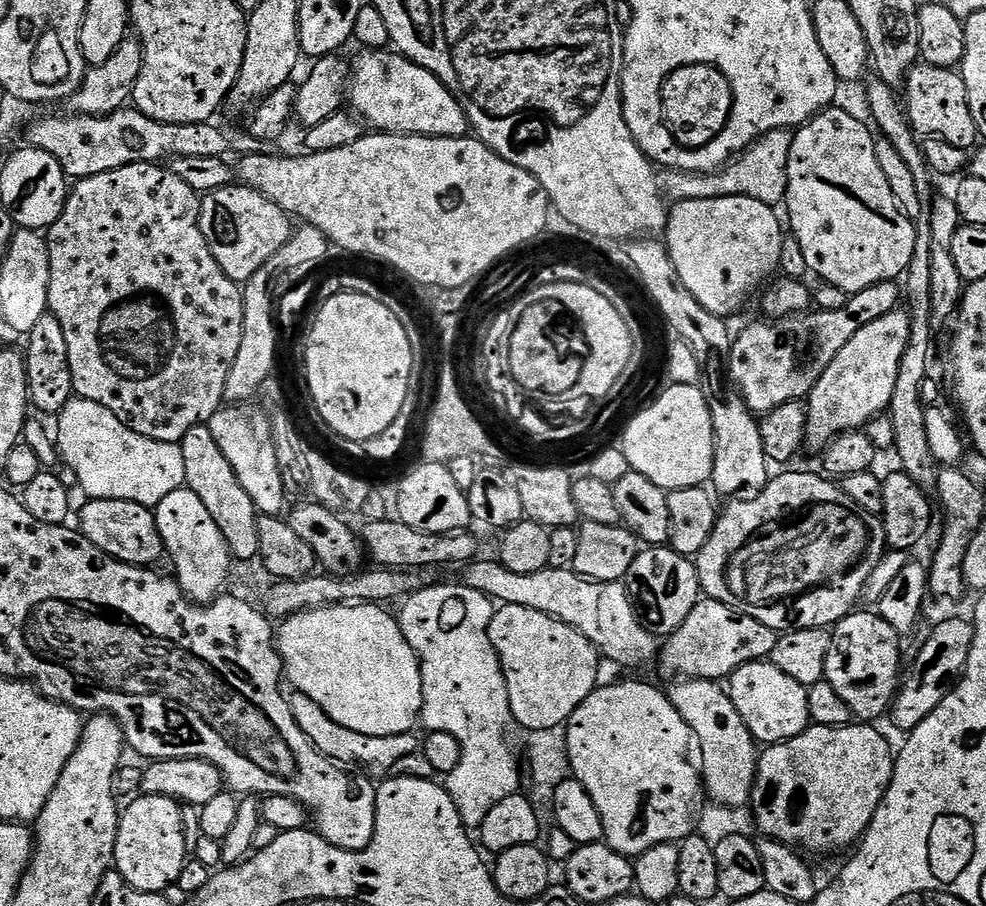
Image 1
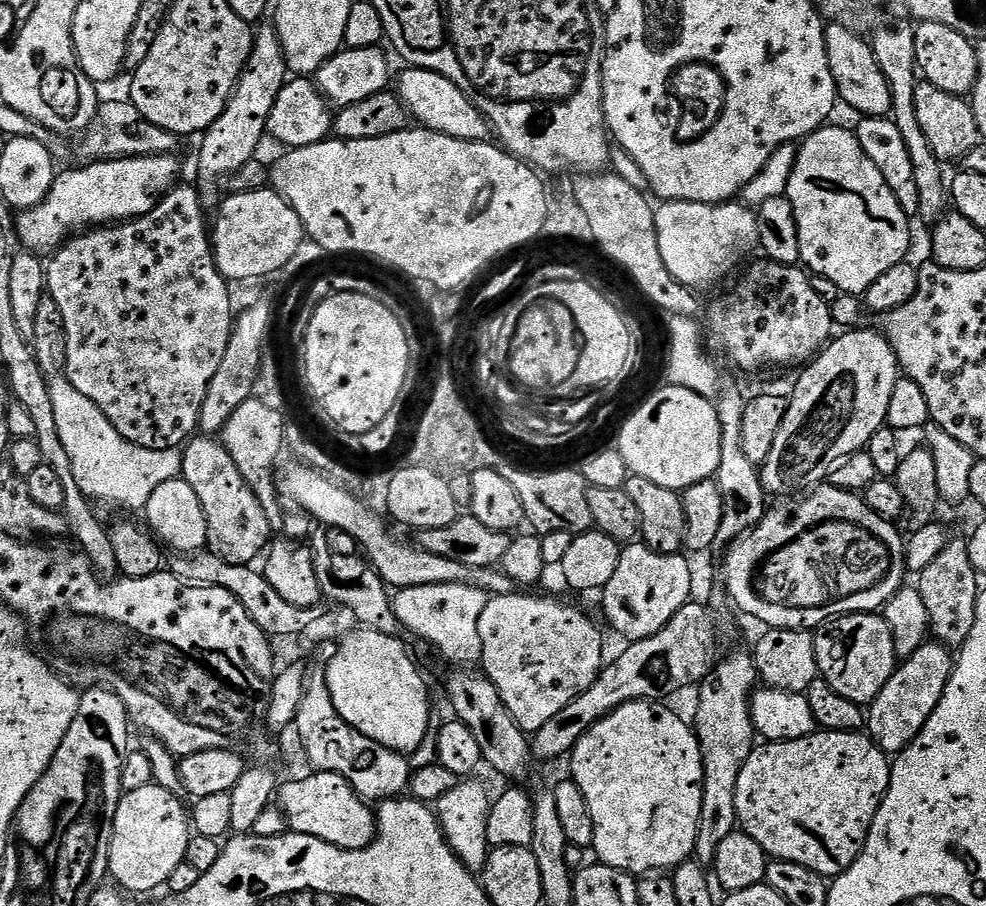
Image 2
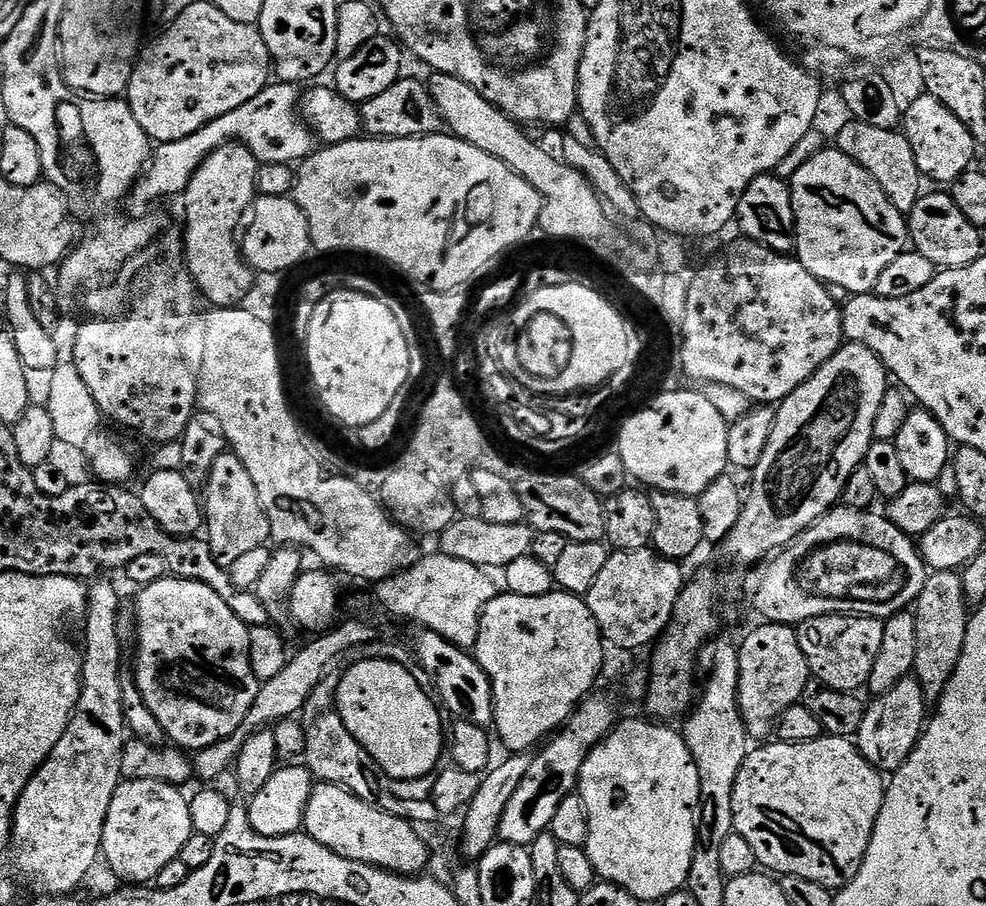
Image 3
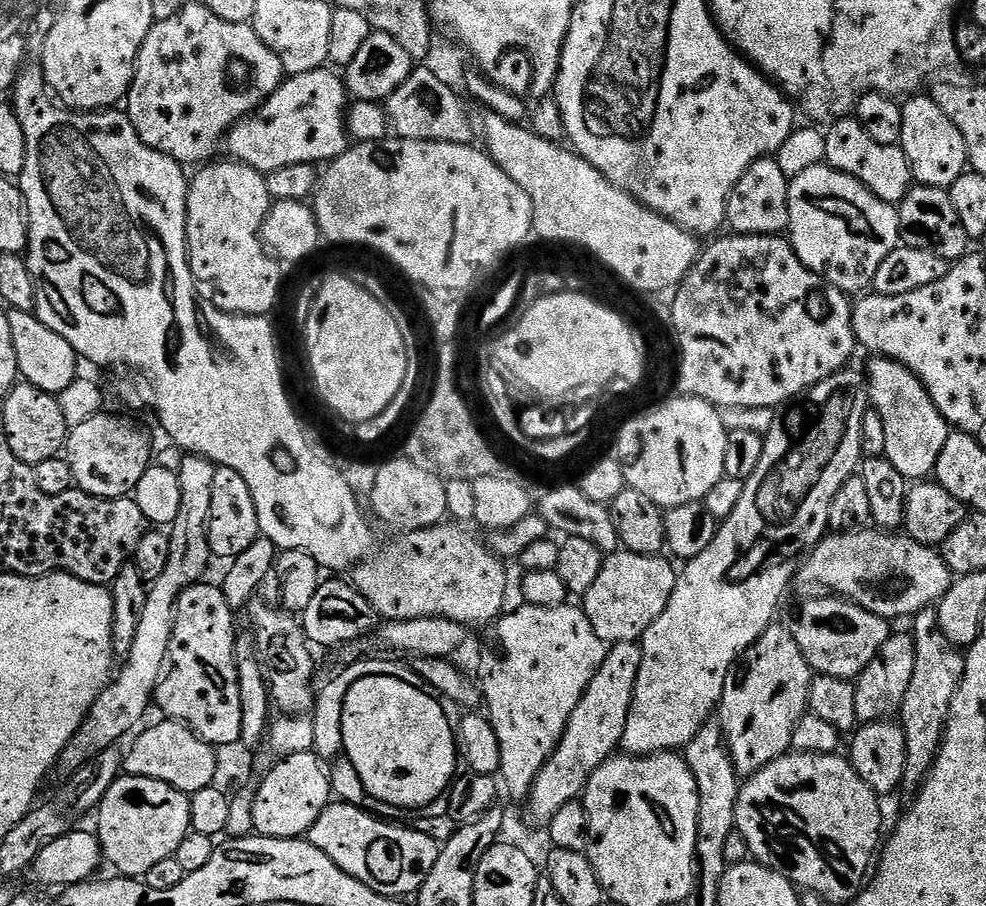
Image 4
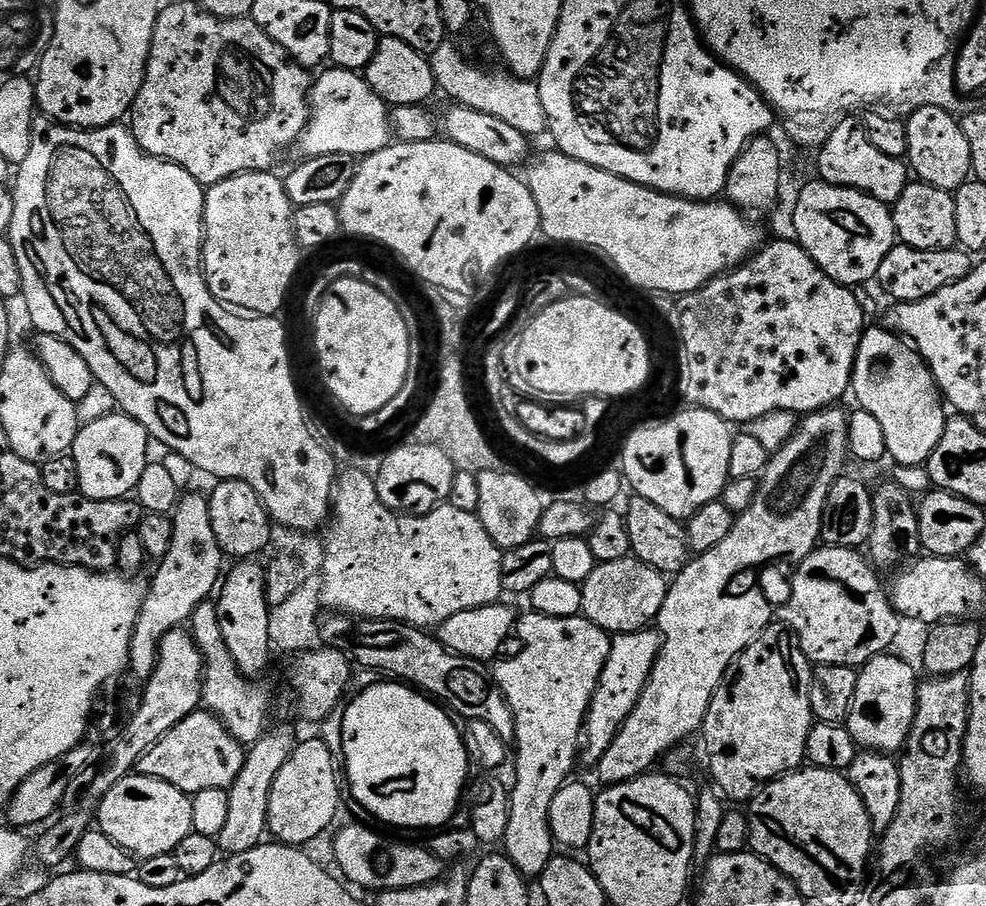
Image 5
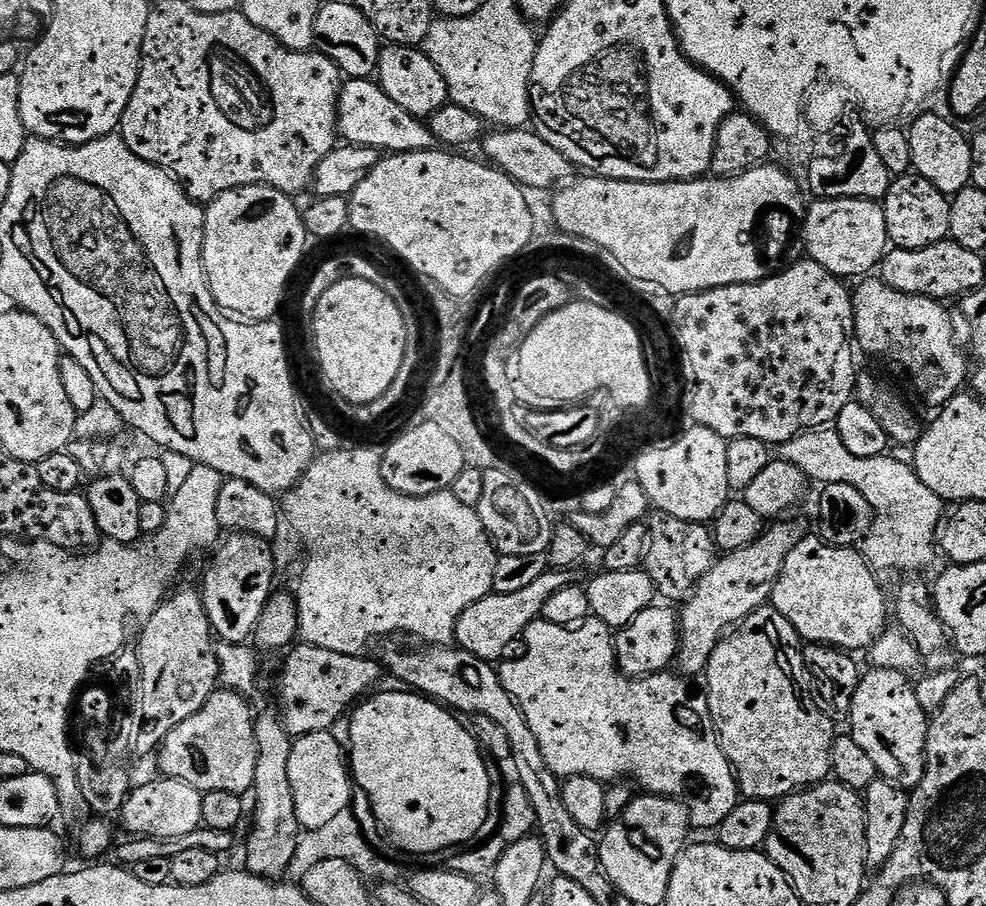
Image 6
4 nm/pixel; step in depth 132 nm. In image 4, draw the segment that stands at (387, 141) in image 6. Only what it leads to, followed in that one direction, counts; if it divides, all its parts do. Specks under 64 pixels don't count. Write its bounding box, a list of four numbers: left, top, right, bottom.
[226,67,350,174]

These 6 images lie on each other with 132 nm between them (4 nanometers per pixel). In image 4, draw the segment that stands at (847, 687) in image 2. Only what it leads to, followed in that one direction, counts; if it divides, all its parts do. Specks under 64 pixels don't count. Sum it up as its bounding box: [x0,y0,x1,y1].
[791,594,890,681]

